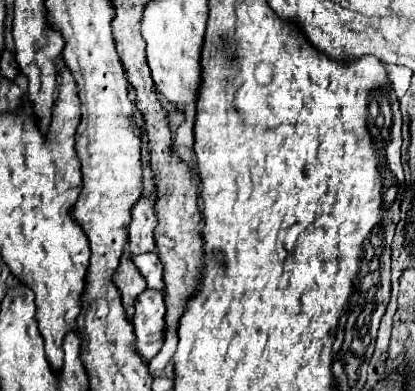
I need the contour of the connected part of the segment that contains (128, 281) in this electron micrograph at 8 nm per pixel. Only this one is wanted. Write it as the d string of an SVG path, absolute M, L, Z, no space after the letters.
M125 252L121 256L121 264L119 264L119 268L113 276L113 282L121 292L127 318L131 320L133 314L135 314L135 298L137 298L139 292L143 292L147 288L147 284L143 280L143 276L139 276L139 270L135 268L135 264L131 264L131 254L129 252Z

